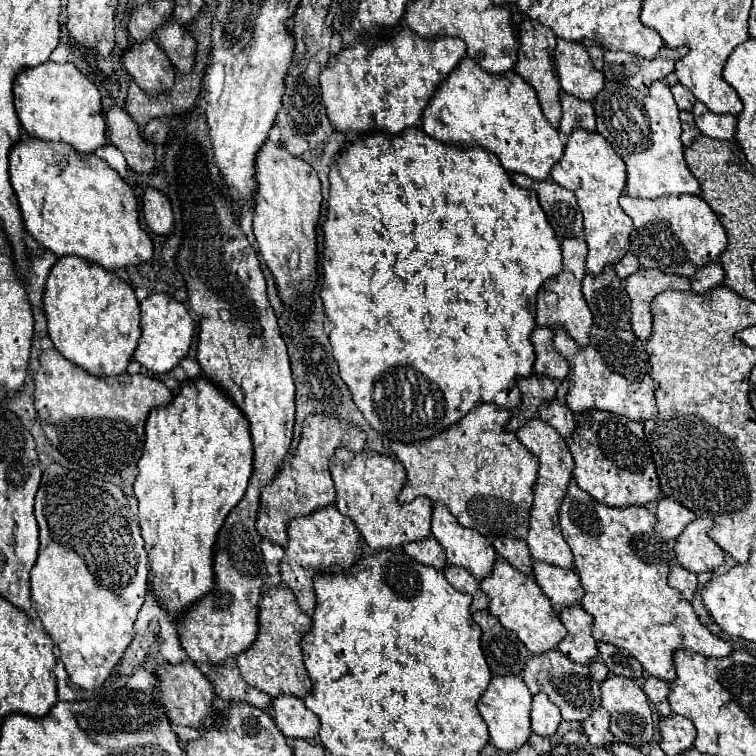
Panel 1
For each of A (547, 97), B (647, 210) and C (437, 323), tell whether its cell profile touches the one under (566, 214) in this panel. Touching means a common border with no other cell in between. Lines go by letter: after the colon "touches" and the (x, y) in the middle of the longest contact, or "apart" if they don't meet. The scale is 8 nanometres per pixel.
A: apart
B: apart
C: touches (539, 205)

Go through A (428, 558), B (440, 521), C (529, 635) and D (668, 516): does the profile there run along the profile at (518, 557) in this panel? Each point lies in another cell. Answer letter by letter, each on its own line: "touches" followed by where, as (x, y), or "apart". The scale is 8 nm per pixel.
A: apart
B: touches (494, 548)
C: touches (513, 566)
D: apart

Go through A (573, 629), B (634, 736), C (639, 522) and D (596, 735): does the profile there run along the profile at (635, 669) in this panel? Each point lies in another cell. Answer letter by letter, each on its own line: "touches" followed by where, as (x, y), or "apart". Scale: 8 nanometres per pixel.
A: touches (597, 649)
B: touches (623, 676)
C: touches (624, 650)
D: apart

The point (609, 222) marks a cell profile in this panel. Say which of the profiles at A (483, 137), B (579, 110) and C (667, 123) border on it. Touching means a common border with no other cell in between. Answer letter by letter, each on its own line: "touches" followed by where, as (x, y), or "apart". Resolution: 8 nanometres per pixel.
A: touches (556, 161)
B: touches (581, 129)
C: touches (617, 155)

